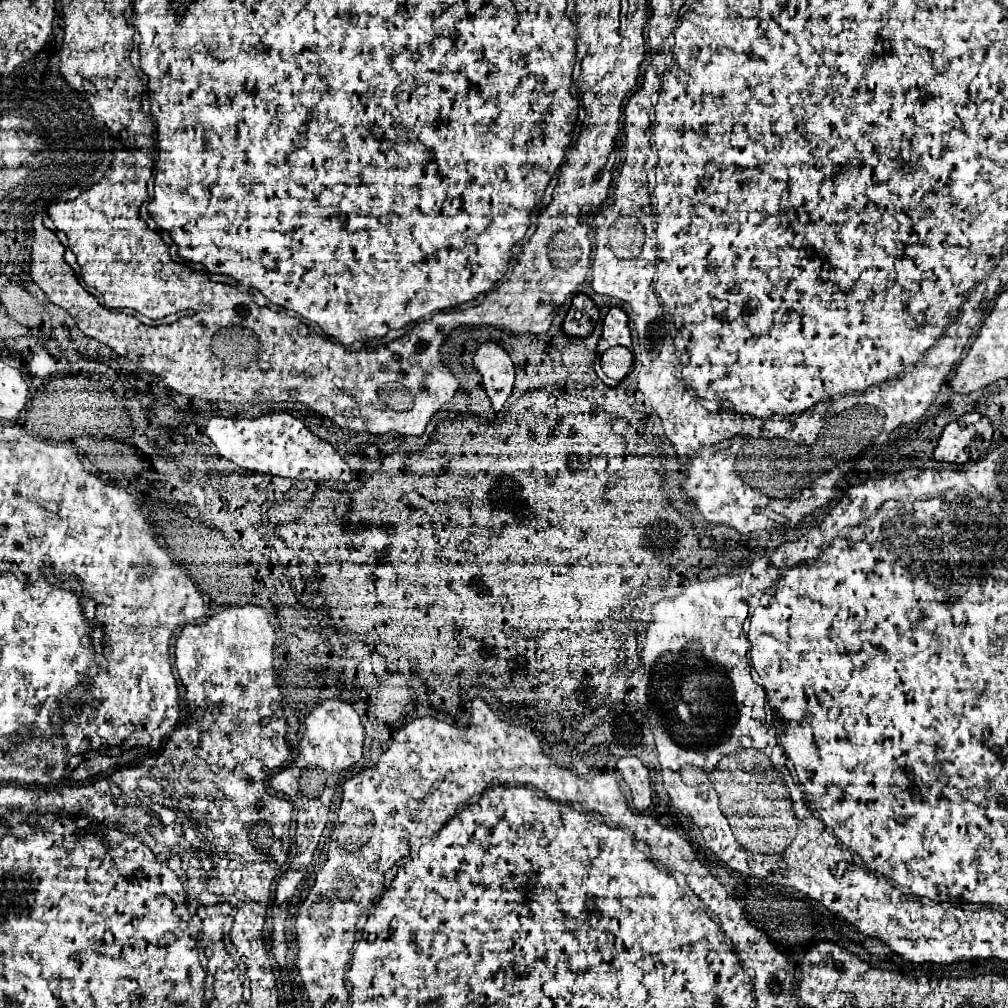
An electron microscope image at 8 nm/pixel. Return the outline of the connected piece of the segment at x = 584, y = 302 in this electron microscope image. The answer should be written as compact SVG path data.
M576 295L572 307L562 323L562 331L568 337L588 337L598 321L598 307L588 295Z

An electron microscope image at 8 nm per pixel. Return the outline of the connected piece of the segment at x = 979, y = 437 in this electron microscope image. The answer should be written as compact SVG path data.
M966 413L952 421L934 449L936 461L970 463L980 459L992 441L992 425L980 413Z

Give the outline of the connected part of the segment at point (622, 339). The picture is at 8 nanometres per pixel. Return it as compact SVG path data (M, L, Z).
M610 309L604 325L602 325L602 337L598 341L598 351L606 351L608 347L614 345L624 345L624 347L632 347L632 339L630 339L630 329L628 329L628 317L622 309Z

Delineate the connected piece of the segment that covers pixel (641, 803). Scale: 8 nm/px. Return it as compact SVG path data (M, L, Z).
M624 757L618 761L618 771L630 787L634 807L643 811L652 803L652 789L646 765L636 757Z

